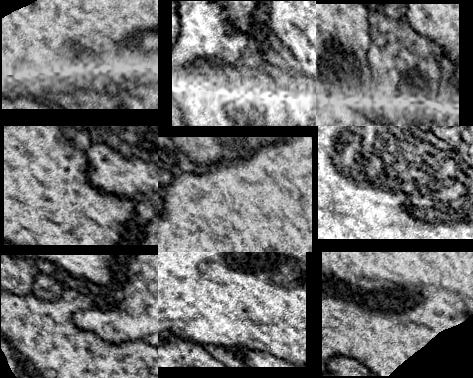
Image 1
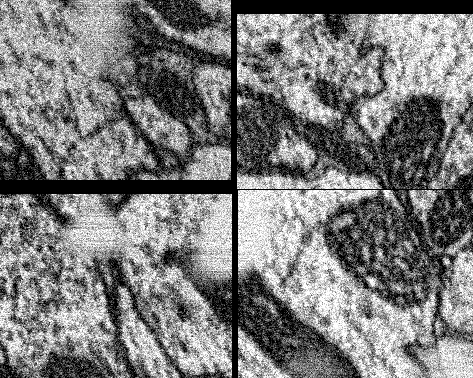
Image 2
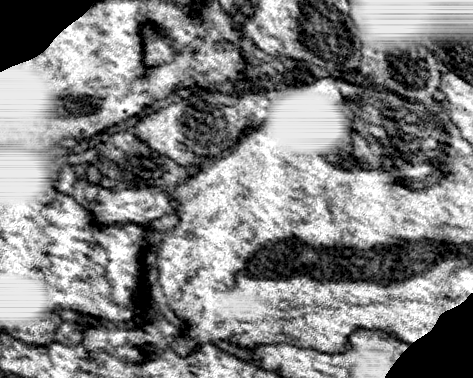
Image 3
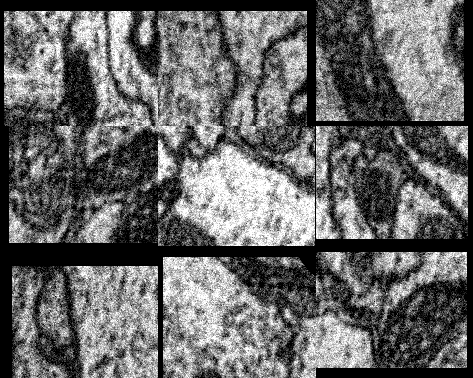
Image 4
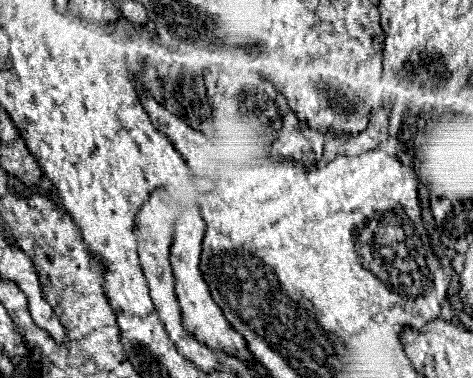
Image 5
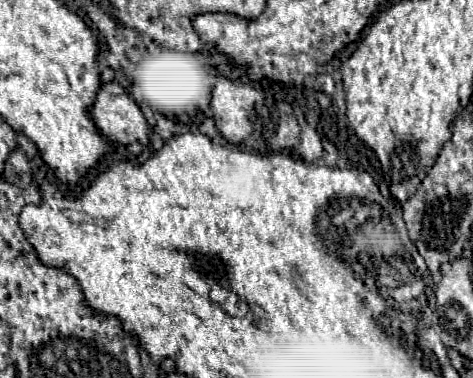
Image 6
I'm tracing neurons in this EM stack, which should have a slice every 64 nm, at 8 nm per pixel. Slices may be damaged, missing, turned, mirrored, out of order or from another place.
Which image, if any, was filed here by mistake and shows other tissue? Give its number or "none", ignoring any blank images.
none

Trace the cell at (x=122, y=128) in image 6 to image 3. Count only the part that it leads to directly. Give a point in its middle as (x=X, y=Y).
(x=141, y=206)

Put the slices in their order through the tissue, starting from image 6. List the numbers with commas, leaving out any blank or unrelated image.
6, 1, 3, 2, 4, 5

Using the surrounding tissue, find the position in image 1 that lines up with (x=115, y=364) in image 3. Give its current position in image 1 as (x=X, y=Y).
(x=84, y=332)

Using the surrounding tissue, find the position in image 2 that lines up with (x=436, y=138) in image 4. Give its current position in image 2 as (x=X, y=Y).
(x=201, y=11)

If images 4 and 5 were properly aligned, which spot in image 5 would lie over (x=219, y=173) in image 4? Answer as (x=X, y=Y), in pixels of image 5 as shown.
(x=227, y=191)

